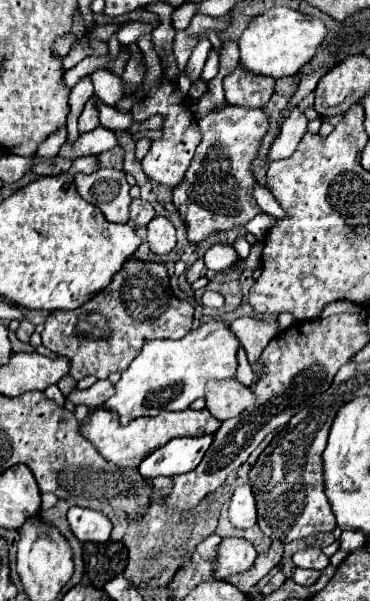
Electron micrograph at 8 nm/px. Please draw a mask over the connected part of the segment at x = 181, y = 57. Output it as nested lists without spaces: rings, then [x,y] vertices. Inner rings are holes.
[[[186,31],[176,33],[176,37],[174,37],[174,57],[176,57],[178,65],[184,65],[189,60],[198,41],[200,41],[200,35],[198,37],[188,37]]]

